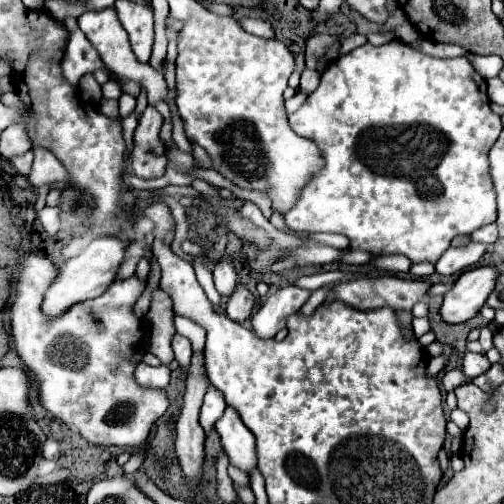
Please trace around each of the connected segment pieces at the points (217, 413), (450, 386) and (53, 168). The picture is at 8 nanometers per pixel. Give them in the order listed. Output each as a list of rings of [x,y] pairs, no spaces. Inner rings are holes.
[[[209,385],[209,391],[207,391],[203,407],[201,407],[201,419],[199,419],[205,433],[209,433],[215,427],[215,423],[223,415],[225,407],[227,405],[225,405],[225,399],[221,397],[221,391],[215,385]]]
[[[457,367],[457,369],[451,369],[451,371],[447,371],[447,373],[443,375],[441,383],[445,385],[445,389],[447,389],[447,391],[453,391],[453,389],[457,389],[459,385],[467,383],[467,377],[465,377],[463,369],[461,369],[461,367]]]
[[[33,147],[35,161],[31,175],[27,177],[33,187],[41,187],[45,183],[69,183],[69,173],[61,165],[61,161],[43,147]]]

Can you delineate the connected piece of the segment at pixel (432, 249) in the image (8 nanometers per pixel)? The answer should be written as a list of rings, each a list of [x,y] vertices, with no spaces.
[[[371,43],[353,49],[347,55],[341,55],[339,59],[331,61],[327,69],[321,75],[319,89],[315,89],[305,105],[289,115],[289,125],[297,135],[309,137],[317,143],[317,147],[323,153],[325,159],[325,169],[303,189],[297,205],[285,213],[285,223],[299,233],[339,233],[349,239],[351,249],[359,251],[369,251],[375,255],[391,255],[391,253],[401,253],[407,255],[413,263],[419,261],[431,261],[437,263],[441,253],[449,247],[451,239],[457,235],[469,235],[475,229],[489,225],[497,219],[497,203],[495,203],[495,191],[493,183],[489,179],[489,161],[487,153],[497,141],[501,133],[501,117],[491,111],[489,107],[489,97],[487,97],[487,83],[485,79],[473,69],[473,65],[467,61],[467,57],[455,57],[455,59],[435,59],[429,57],[421,51],[415,51],[407,45],[401,43],[385,43],[381,47],[375,47]]]

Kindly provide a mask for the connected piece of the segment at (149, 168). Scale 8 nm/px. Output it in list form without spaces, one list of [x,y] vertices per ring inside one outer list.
[[[147,105],[137,129],[135,129],[135,151],[131,155],[131,167],[137,177],[161,177],[165,173],[167,157],[165,145],[159,139],[159,129],[163,125],[163,115]]]

